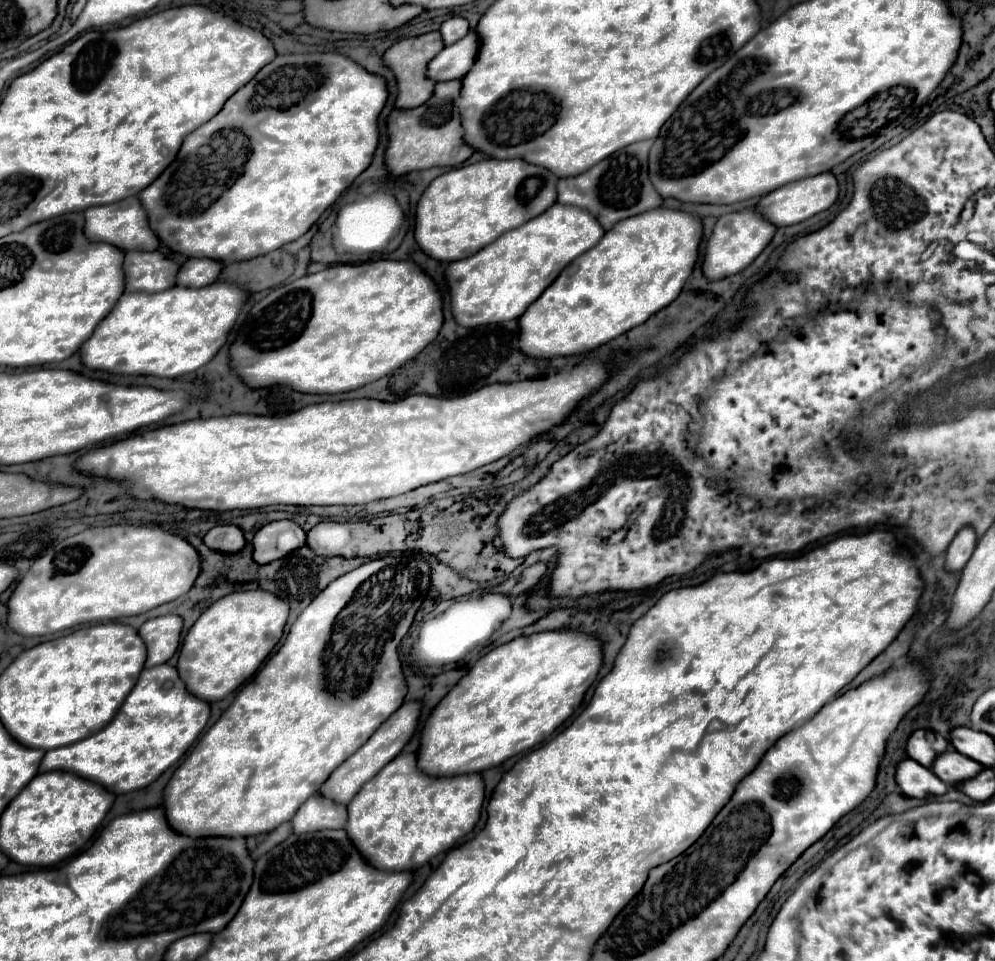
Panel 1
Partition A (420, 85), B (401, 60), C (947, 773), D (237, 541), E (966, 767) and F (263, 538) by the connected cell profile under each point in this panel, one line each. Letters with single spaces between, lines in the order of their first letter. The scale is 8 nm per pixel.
A B
C E
D
F

